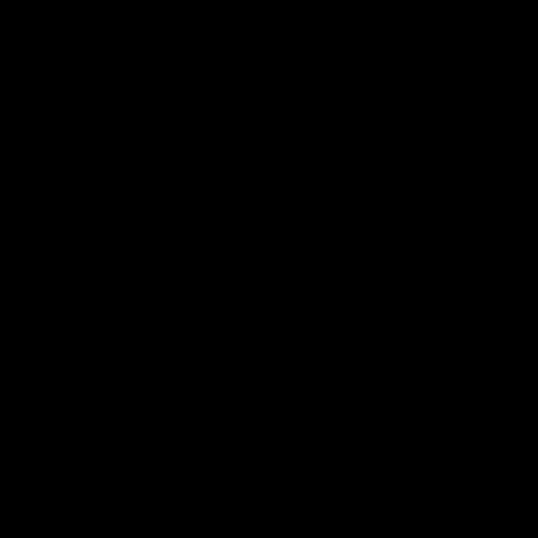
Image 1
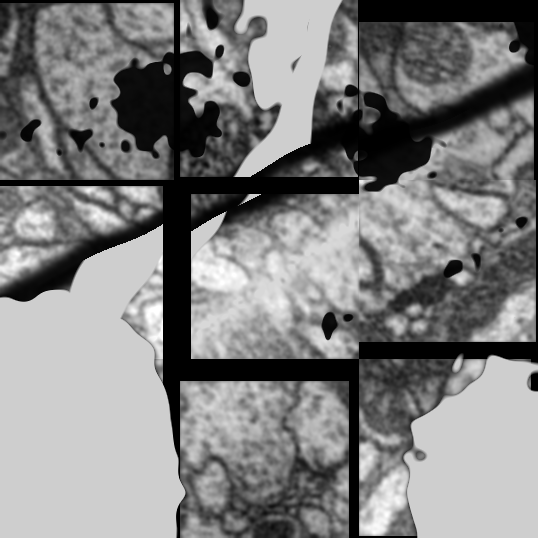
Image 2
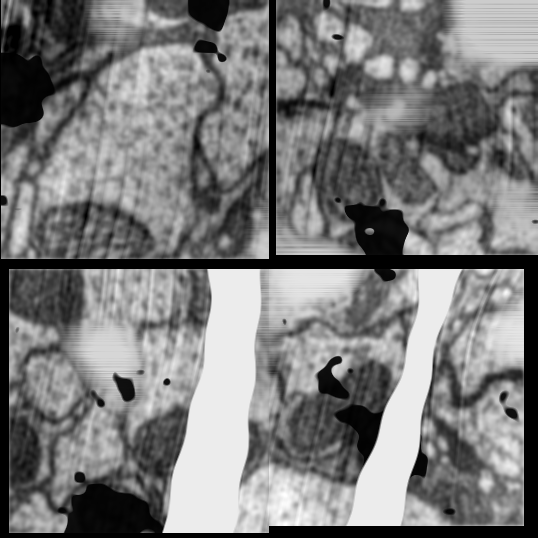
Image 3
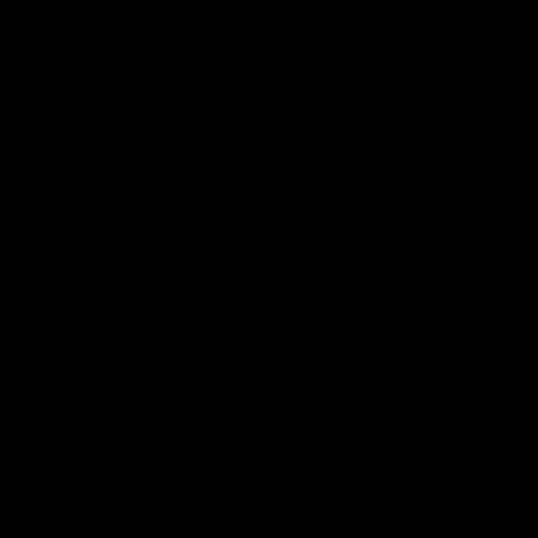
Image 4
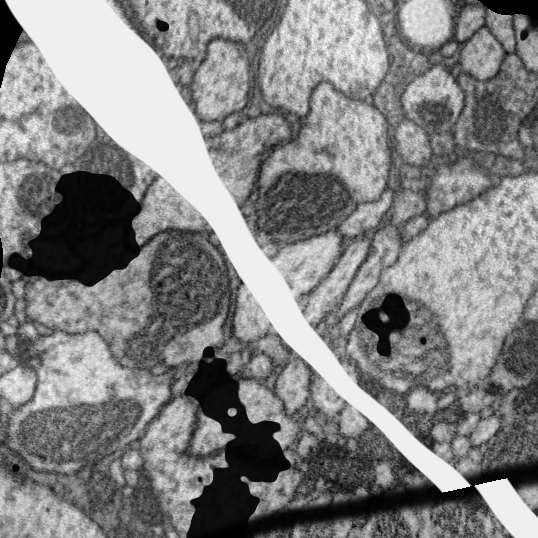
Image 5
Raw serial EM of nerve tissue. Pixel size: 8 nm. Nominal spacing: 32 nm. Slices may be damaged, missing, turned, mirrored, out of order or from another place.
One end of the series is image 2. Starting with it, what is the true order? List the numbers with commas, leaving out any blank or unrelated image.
2, 3, 5

